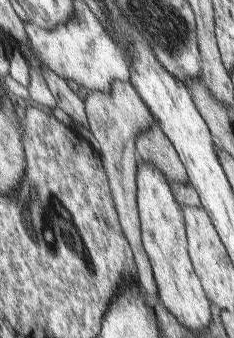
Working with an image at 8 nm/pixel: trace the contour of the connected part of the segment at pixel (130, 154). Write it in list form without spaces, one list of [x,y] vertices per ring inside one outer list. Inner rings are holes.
[[[115,80],[111,92],[88,91],[84,100],[88,114],[87,127],[92,132],[99,144],[101,160],[109,174],[109,184],[112,185],[113,196],[116,198],[117,212],[120,213],[121,224],[124,226],[125,236],[132,245],[136,254],[138,266],[137,280],[153,302],[161,301],[158,284],[154,275],[151,259],[143,244],[143,230],[141,230],[141,216],[139,212],[139,188],[137,188],[137,176],[139,176],[139,163],[137,162],[137,150],[135,140],[140,133],[151,127],[152,117],[149,106],[145,104],[141,95],[135,90],[133,83],[128,80]]]

